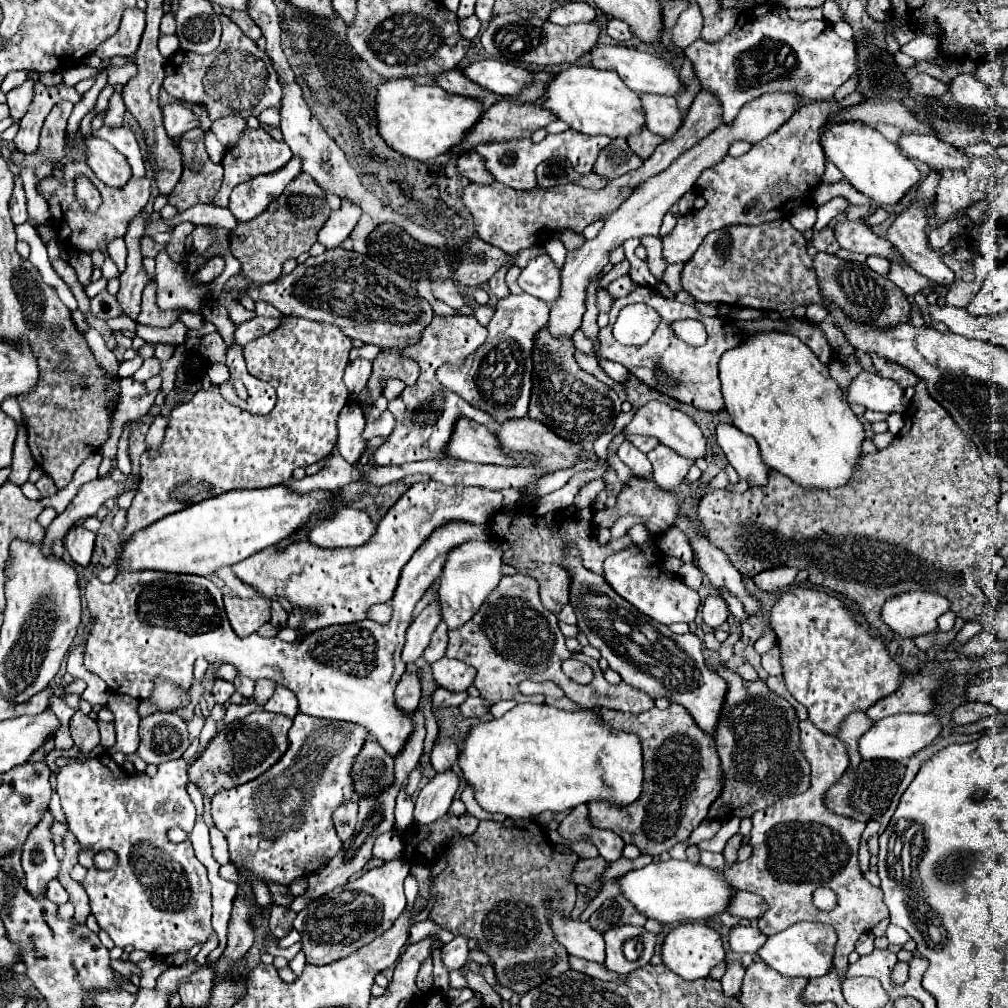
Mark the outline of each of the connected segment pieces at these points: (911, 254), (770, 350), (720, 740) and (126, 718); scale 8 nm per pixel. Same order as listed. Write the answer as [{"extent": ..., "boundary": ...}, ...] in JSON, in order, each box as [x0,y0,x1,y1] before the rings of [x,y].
[{"extent":[887,168,955,286],"boundary":[[[931,168],[931,172],[927,174],[925,180],[919,182],[917,186],[917,196],[913,200],[913,204],[909,208],[905,208],[897,218],[895,222],[891,224],[889,232],[887,232],[887,240],[899,250],[899,254],[903,256],[903,260],[915,270],[919,272],[921,276],[925,276],[927,280],[935,282],[935,284],[941,284],[941,286],[951,286],[955,282],[955,274],[949,266],[943,264],[943,252],[944,254],[952,254],[954,251],[954,241],[951,241],[945,248],[941,249],[939,252],[929,248],[929,236],[927,236],[927,220],[929,220],[929,204],[935,200],[935,194],[937,194],[937,186],[941,182],[941,172]]]},{"extent":[717,332,863,488],"boundary":[[[787,332],[749,334],[741,340],[737,348],[731,348],[721,356],[719,378],[723,386],[725,408],[733,424],[737,424],[737,428],[733,424],[719,424],[717,442],[723,448],[729,464],[739,472],[743,480],[749,482],[749,486],[763,486],[767,482],[765,478],[769,468],[789,476],[793,482],[805,488],[837,488],[849,482],[853,464],[863,454],[863,424],[857,420],[849,404],[843,400],[843,390],[829,376],[827,366],[813,354],[813,350],[807,344],[803,344],[797,336]]]},{"extent":[709,666,811,822],"boundary":[[[725,666],[717,672],[729,682],[725,708],[715,734],[725,788],[711,804],[709,818],[725,822],[733,814],[745,818],[775,804],[783,796],[805,792],[809,788],[811,768],[799,748],[799,720],[793,706],[785,698],[773,694],[763,680],[747,682]]]},{"extent":[107,694,139,754],"boundary":[[[111,694],[107,702],[109,710],[115,714],[115,732],[117,732],[117,742],[113,748],[109,748],[109,754],[133,754],[137,752],[139,746],[139,736],[137,736],[137,726],[139,726],[139,714],[137,706],[139,702],[133,702],[131,696],[121,696],[121,694]]]}]

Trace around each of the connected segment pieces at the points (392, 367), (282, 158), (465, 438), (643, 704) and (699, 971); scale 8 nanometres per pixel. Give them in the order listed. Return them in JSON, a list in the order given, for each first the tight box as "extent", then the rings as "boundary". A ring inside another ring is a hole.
[{"extent":[367,348,419,404],"boundary":[[[383,348],[373,360],[373,374],[367,382],[367,388],[371,392],[371,404],[375,404],[375,400],[383,392],[381,388],[383,378],[399,378],[405,380],[407,384],[413,384],[419,378],[417,362],[403,358],[397,348]]]},{"extent":[213,130,293,206],"boundary":[[[245,130],[243,138],[239,140],[239,144],[231,150],[227,150],[225,158],[223,158],[223,168],[225,168],[225,178],[223,178],[223,186],[217,192],[217,196],[213,198],[213,204],[217,206],[227,206],[229,202],[229,194],[233,190],[233,186],[251,180],[257,174],[269,174],[279,170],[281,166],[285,166],[289,162],[289,158],[293,156],[293,152],[289,152],[289,146],[285,142],[277,142],[273,140],[265,130]]]},{"extent":[447,418,513,466],"boundary":[[[461,418],[453,426],[453,436],[447,444],[447,456],[467,462],[513,466],[513,462],[503,454],[495,432],[469,418]]]},{"extent":[447,576,653,712],"boundary":[[[505,576],[501,584],[495,588],[495,592],[485,600],[485,604],[479,608],[479,612],[461,628],[449,630],[449,646],[447,656],[457,658],[477,670],[475,676],[475,688],[481,692],[481,698],[485,698],[489,704],[495,704],[499,700],[515,700],[515,702],[535,702],[541,704],[543,696],[523,696],[519,692],[521,680],[553,680],[563,692],[577,702],[583,708],[593,708],[595,704],[623,710],[623,712],[643,712],[653,708],[653,698],[649,698],[645,692],[621,682],[617,686],[607,684],[603,678],[603,670],[599,668],[599,662],[577,652],[569,652],[565,646],[565,636],[561,634],[557,626],[557,616],[549,612],[539,598],[537,584],[531,576]],[[565,658],[577,658],[587,664],[591,664],[595,678],[591,684],[581,686],[573,680],[569,680],[561,672],[561,662]]]},{"extent":[661,922,725,980],"boundary":[[[695,922],[695,924],[681,924],[665,936],[661,946],[661,958],[663,964],[683,980],[699,980],[699,978],[707,978],[709,970],[725,960],[725,950],[721,936],[713,928]]]}]

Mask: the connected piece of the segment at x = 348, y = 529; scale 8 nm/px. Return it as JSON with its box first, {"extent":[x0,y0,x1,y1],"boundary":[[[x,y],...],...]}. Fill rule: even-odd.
{"extent":[309,508,377,548],"boundary":[[[337,508],[337,516],[333,520],[325,520],[325,524],[315,524],[315,528],[309,530],[309,542],[319,548],[355,548],[365,544],[377,524],[371,522],[371,518],[363,510],[355,508]]]}

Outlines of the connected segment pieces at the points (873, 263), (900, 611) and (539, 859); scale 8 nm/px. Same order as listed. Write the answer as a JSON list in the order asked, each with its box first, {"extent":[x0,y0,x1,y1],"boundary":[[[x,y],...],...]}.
[{"extent":[865,256,889,276],"boundary":[[[869,256],[867,258],[867,262],[865,262],[871,270],[875,270],[877,274],[881,274],[881,276],[887,276],[887,272],[889,272],[889,260],[885,260],[883,256]]]},{"extent":[881,590,949,638],"boundary":[[[913,590],[889,598],[881,610],[883,622],[901,638],[933,632],[937,618],[949,612],[949,600],[937,592]]]},{"extent":[411,818,577,994],"boundary":[[[507,818],[505,822],[479,822],[479,828],[471,836],[465,836],[461,842],[453,844],[449,848],[447,868],[437,878],[431,876],[431,866],[421,864],[413,864],[411,874],[419,882],[419,894],[423,898],[427,896],[425,900],[431,898],[429,892],[437,896],[437,904],[429,912],[429,918],[455,934],[477,938],[479,950],[491,956],[501,986],[509,986],[515,994],[525,994],[529,988],[541,984],[543,980],[569,970],[569,954],[555,940],[549,928],[545,900],[549,898],[555,908],[565,912],[573,910],[575,886],[569,882],[569,872],[577,858],[577,854],[555,854],[553,844],[535,820]]]}]

